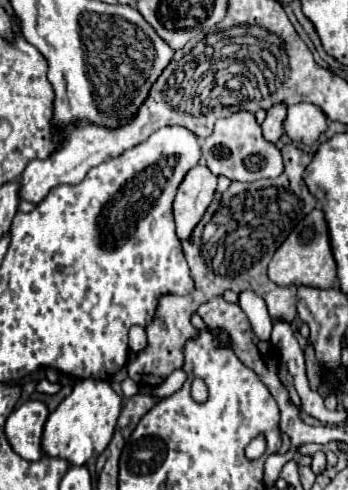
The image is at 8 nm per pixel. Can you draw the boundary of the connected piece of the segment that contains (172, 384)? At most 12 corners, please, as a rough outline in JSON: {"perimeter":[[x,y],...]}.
{"perimeter":[[177,369],[167,377],[159,389],[157,397],[169,397],[183,387],[187,375]]}

